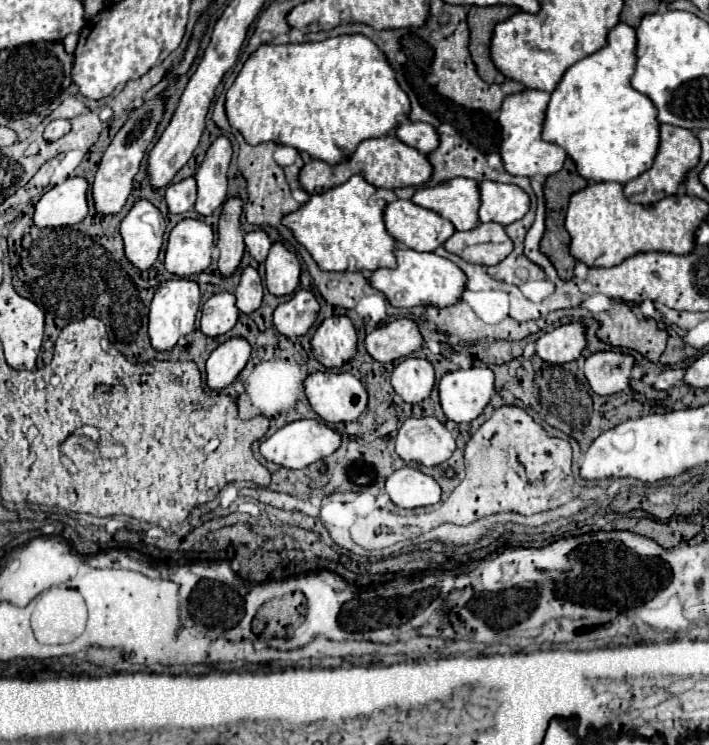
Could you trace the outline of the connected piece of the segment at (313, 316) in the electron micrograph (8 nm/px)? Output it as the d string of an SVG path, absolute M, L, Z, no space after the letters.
M297 290L291 300L279 304L273 312L273 324L279 334L295 340L313 326L319 314L319 302L309 290Z

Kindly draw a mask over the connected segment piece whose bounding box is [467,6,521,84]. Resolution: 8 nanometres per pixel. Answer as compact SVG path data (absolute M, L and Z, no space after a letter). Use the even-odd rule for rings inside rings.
M473 6L469 10L469 28L471 28L471 42L469 42L469 50L471 56L477 64L477 72L479 76L487 82L487 84L503 84L505 76L495 68L491 54L489 54L489 46L491 46L491 36L493 36L493 28L497 22L507 20L509 16L521 12L515 6Z

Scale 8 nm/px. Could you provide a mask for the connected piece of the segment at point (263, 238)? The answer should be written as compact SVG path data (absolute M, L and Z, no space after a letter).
M253 230L245 236L245 246L247 246L247 252L257 260L257 262L263 262L267 258L267 252L271 248L271 240L269 240L269 234L265 230Z

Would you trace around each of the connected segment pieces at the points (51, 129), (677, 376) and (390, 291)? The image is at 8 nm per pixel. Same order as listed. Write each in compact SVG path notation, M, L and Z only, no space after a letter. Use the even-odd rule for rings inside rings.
M53 120L53 122L49 122L47 128L45 128L45 140L49 140L49 142L59 140L59 138L63 138L69 130L71 130L71 122L69 122L69 120Z
M667 368L659 374L659 378L653 382L653 388L655 390L669 390L673 388L677 382L681 382L685 370L683 368Z
M399 246L395 250L395 258L397 258L395 270L381 268L369 276L371 286L377 288L379 292L383 292L387 296L389 304L399 306L399 308L413 308L413 306L447 308L461 300L461 294L467 284L467 276L455 262L441 258L435 252L415 252L415 250L403 248L403 246Z

